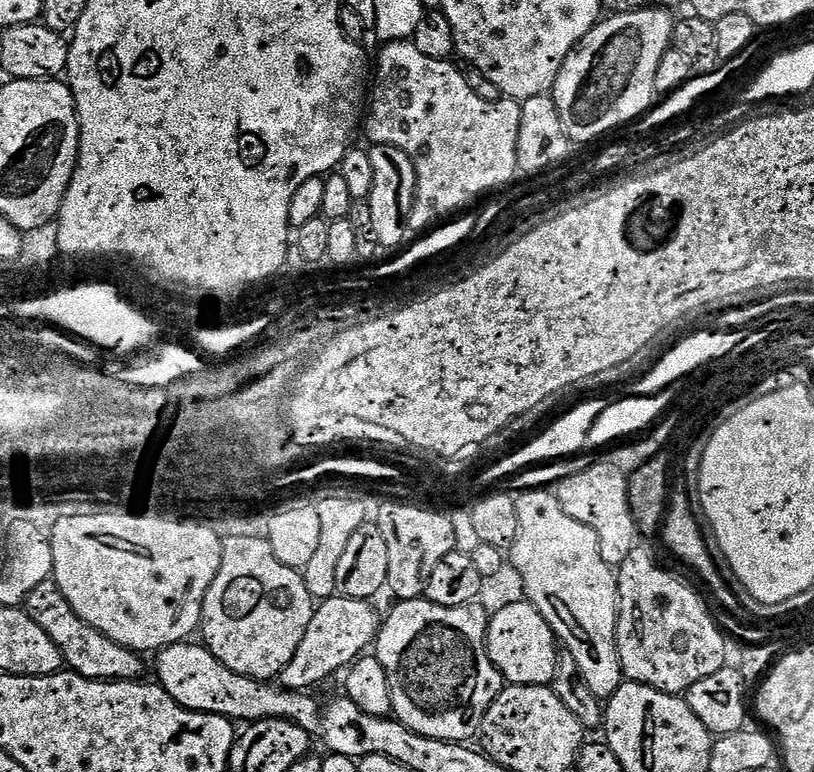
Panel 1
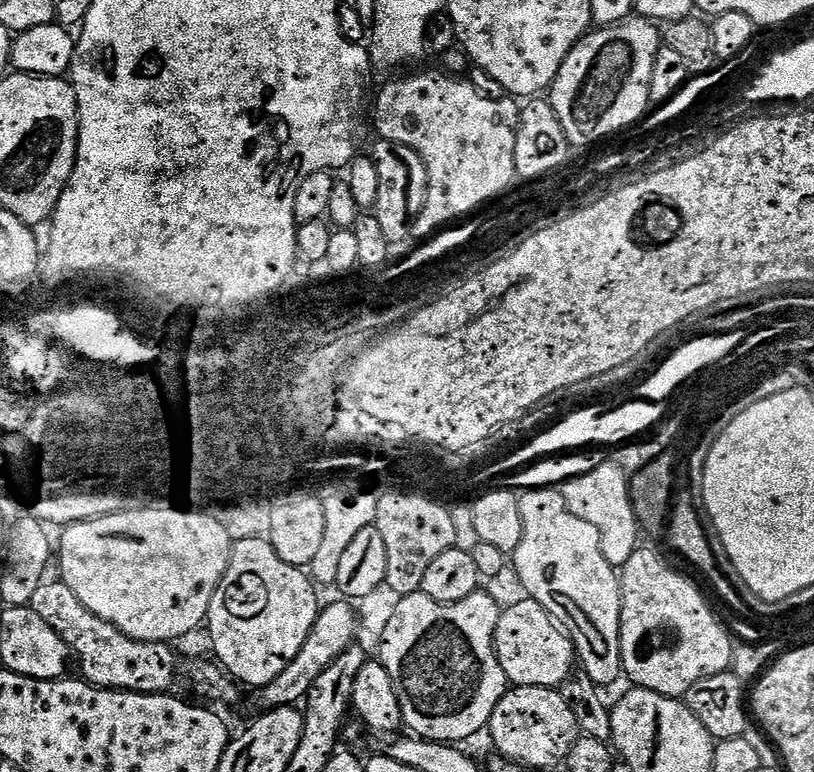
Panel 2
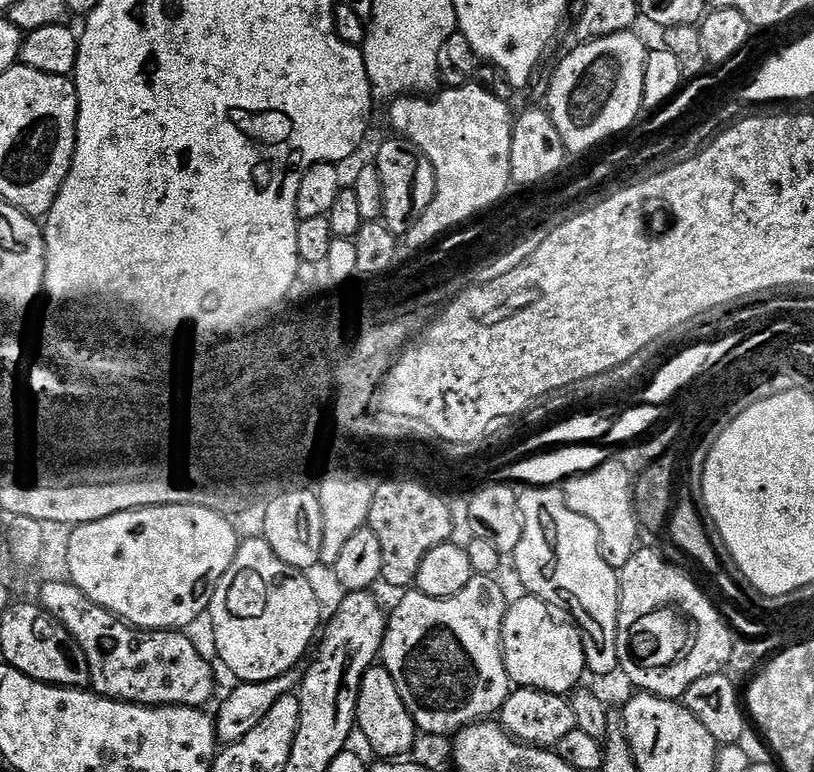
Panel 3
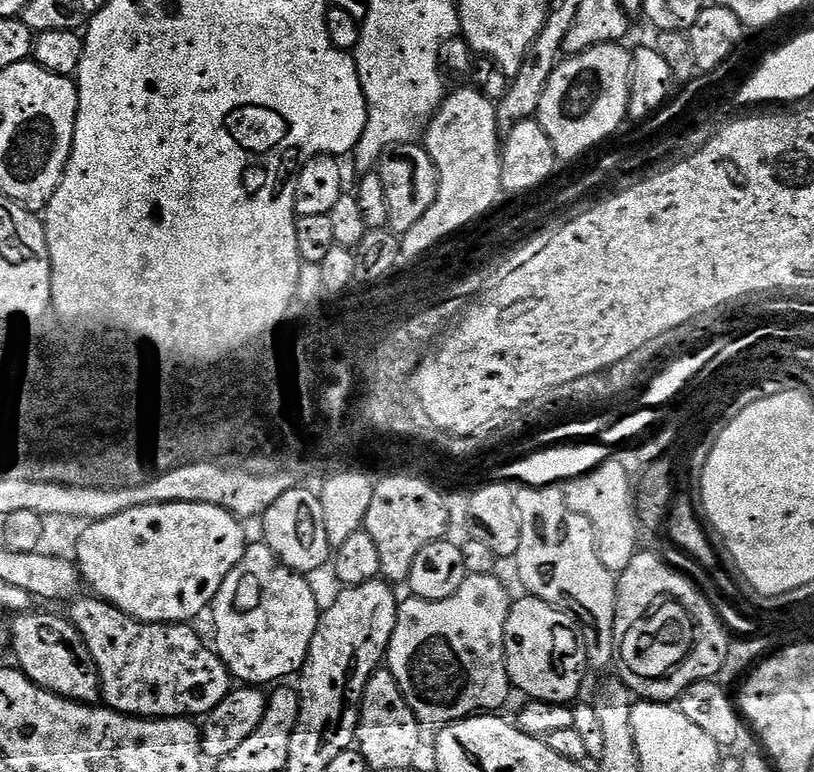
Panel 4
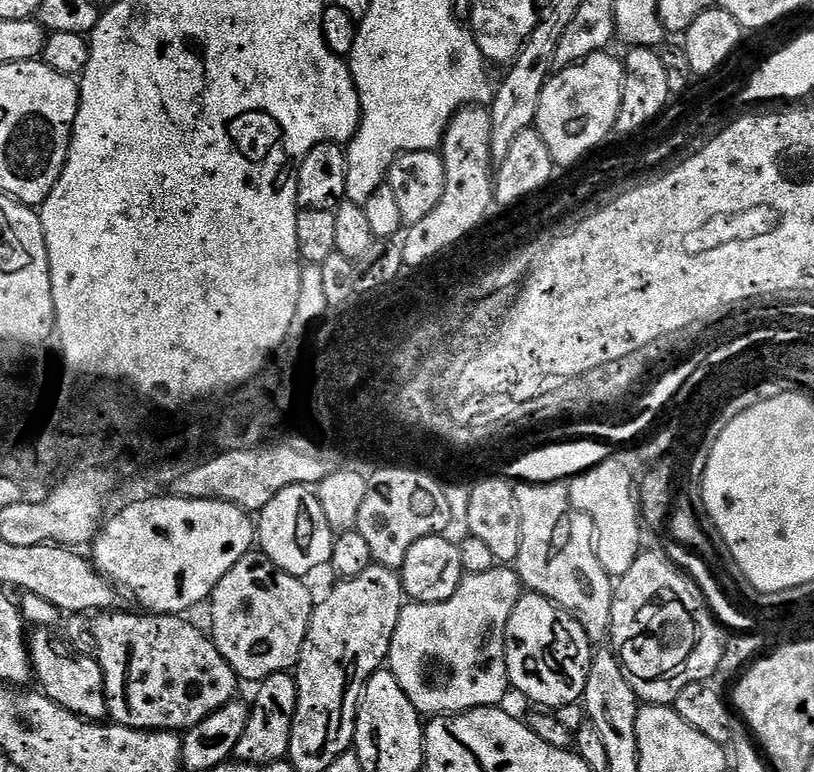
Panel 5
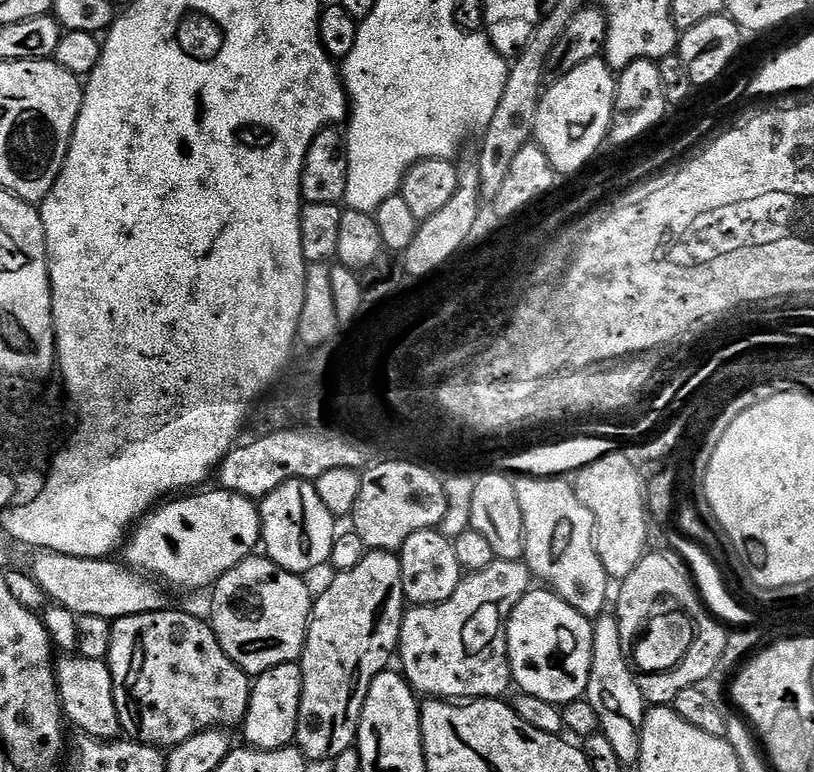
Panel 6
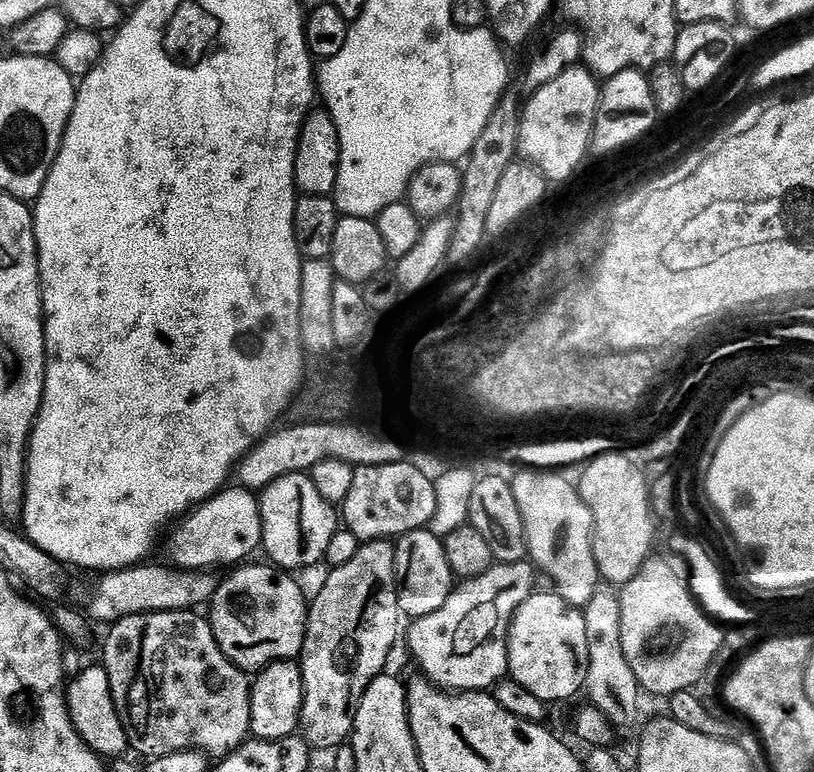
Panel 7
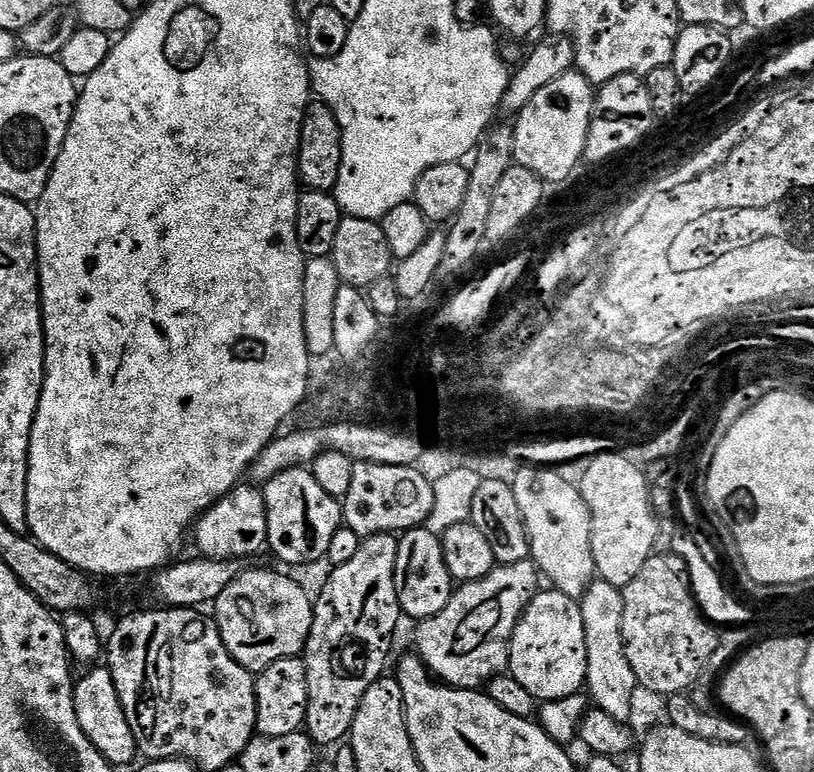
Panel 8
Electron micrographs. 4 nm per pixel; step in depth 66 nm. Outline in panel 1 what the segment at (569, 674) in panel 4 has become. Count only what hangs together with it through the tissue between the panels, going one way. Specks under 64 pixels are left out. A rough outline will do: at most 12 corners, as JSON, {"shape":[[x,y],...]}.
{"shape":[[527,599],[491,613],[488,653],[509,685],[551,685],[561,649]]}

